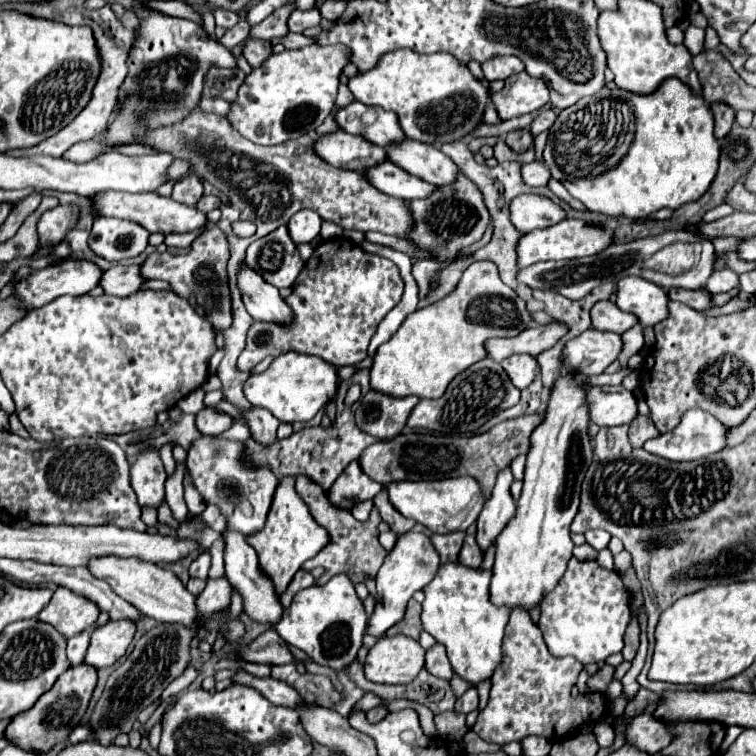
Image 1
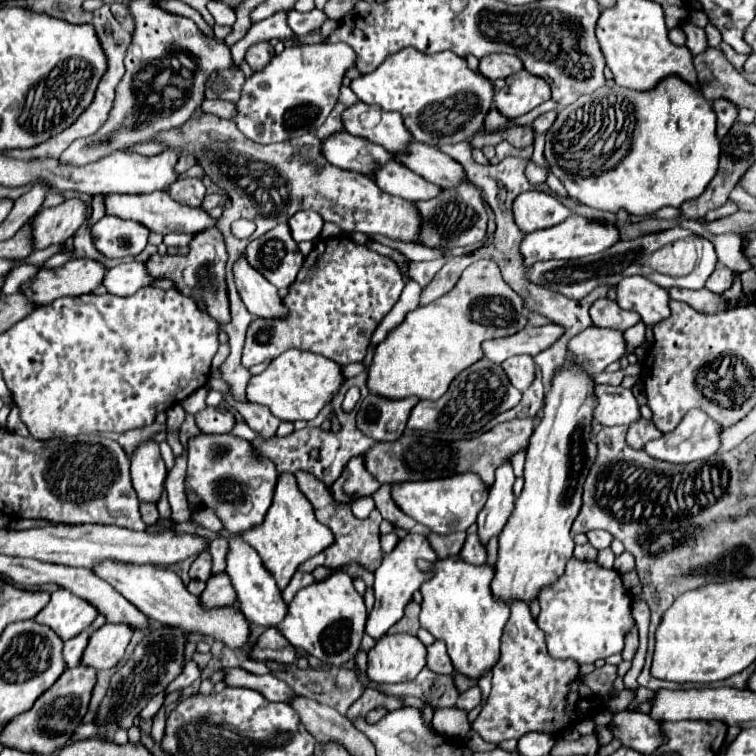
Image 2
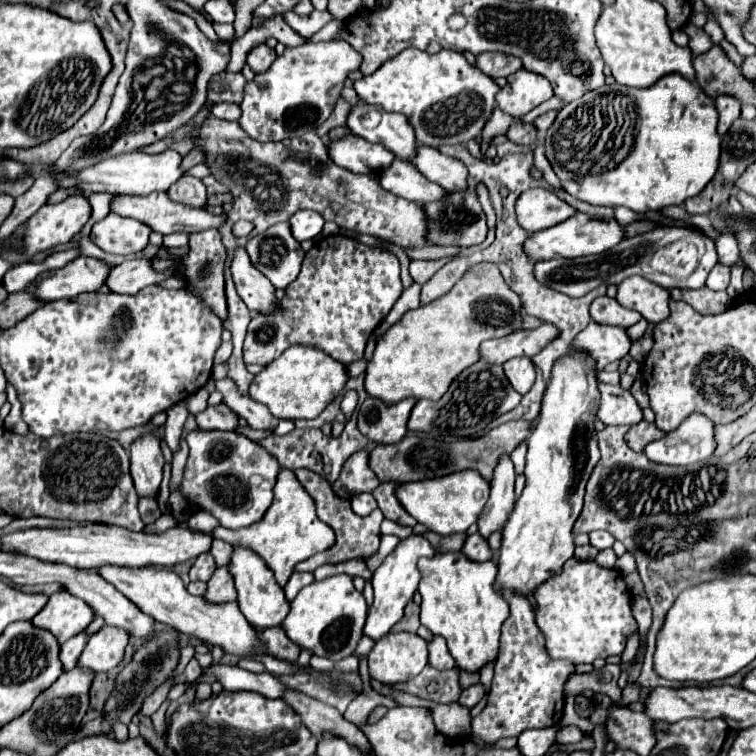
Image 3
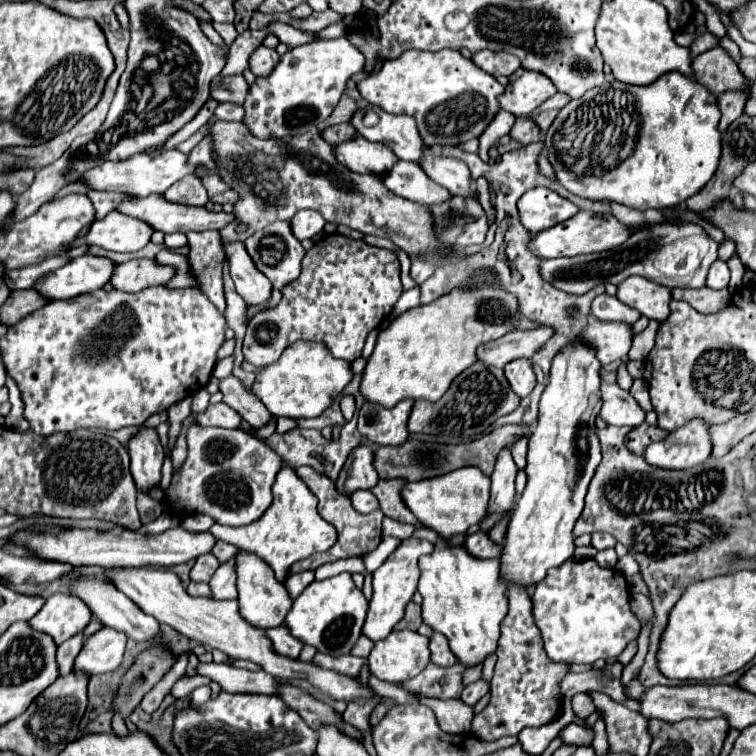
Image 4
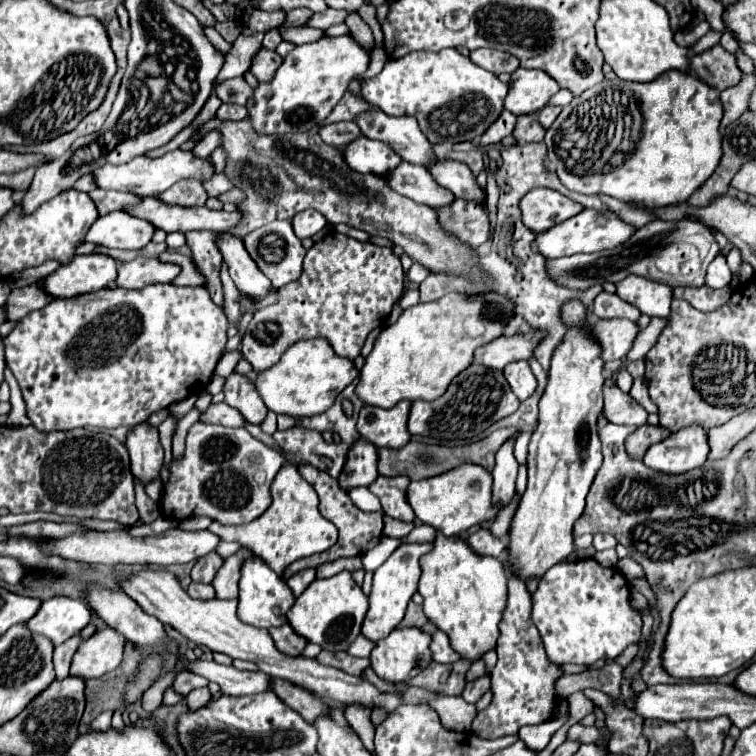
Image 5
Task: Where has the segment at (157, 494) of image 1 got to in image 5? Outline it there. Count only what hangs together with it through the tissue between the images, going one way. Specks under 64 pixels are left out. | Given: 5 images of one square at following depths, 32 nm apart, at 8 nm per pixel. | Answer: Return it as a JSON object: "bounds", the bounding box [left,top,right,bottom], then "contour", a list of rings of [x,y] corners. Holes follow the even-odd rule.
{"bounds":[126,422,164,486],"contour":[[[142,422],[142,426],[134,426],[134,430],[128,434],[126,448],[130,452],[132,474],[142,486],[160,478],[164,450],[158,438],[158,428],[148,426],[146,422]]]}

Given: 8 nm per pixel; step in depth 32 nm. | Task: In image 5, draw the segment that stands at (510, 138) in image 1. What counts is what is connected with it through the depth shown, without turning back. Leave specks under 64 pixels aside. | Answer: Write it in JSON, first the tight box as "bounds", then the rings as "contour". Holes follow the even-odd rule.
{"bounds":[512,114,544,144],"contour":[[[528,114],[528,116],[518,118],[512,136],[516,138],[518,144],[528,144],[528,142],[540,142],[544,138],[544,132],[538,126],[534,114]]]}

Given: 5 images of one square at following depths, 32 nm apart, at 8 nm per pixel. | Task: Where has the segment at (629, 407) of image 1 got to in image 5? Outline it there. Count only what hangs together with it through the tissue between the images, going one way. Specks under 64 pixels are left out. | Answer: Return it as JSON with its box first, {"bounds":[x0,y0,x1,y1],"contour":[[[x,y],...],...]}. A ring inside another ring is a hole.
{"bounds":[604,384,648,426],"contour":[[[604,384],[604,410],[608,422],[620,424],[620,426],[642,426],[648,418],[648,412],[626,392],[622,392],[618,386]]]}

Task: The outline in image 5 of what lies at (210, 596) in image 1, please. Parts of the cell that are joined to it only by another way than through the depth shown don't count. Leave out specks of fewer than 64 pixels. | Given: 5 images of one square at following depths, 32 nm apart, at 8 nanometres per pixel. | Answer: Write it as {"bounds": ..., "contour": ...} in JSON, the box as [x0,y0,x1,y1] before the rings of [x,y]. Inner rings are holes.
{"bounds":[212,548,252,598],"contour":[[[240,548],[234,556],[230,556],[228,560],[224,560],[222,568],[216,572],[214,580],[212,580],[212,586],[214,586],[214,592],[216,592],[216,598],[238,598],[238,574],[240,574],[240,564],[242,564],[242,558],[248,558],[252,556],[250,550],[246,548]]]}

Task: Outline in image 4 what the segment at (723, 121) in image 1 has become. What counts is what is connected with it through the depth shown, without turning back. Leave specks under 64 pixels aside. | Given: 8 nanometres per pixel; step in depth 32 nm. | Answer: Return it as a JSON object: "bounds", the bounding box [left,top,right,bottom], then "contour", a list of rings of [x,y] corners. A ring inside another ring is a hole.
{"bounds":[718,90,746,132],"contour":[[[736,90],[718,94],[718,108],[720,108],[720,114],[722,114],[720,126],[718,126],[720,132],[724,132],[736,118],[742,116],[742,112],[744,112],[744,102],[746,102],[744,94],[742,94],[742,92],[736,92]]]}

